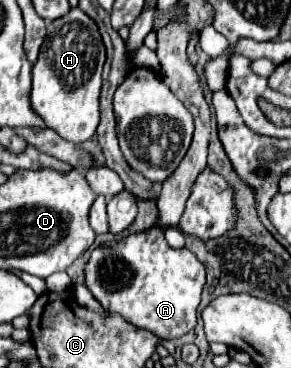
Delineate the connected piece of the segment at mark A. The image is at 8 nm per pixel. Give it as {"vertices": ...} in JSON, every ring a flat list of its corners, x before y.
{"vertices":[[158,228,132,234,108,246,98,246,86,264,86,286,90,288,94,298,106,310,120,312,128,322,136,324,138,328,148,328,162,340,180,338,196,326,196,308,200,304,200,294,204,290,204,284,206,284,206,274,200,260,188,248,182,250,170,248,166,244,164,232,160,232]]}

